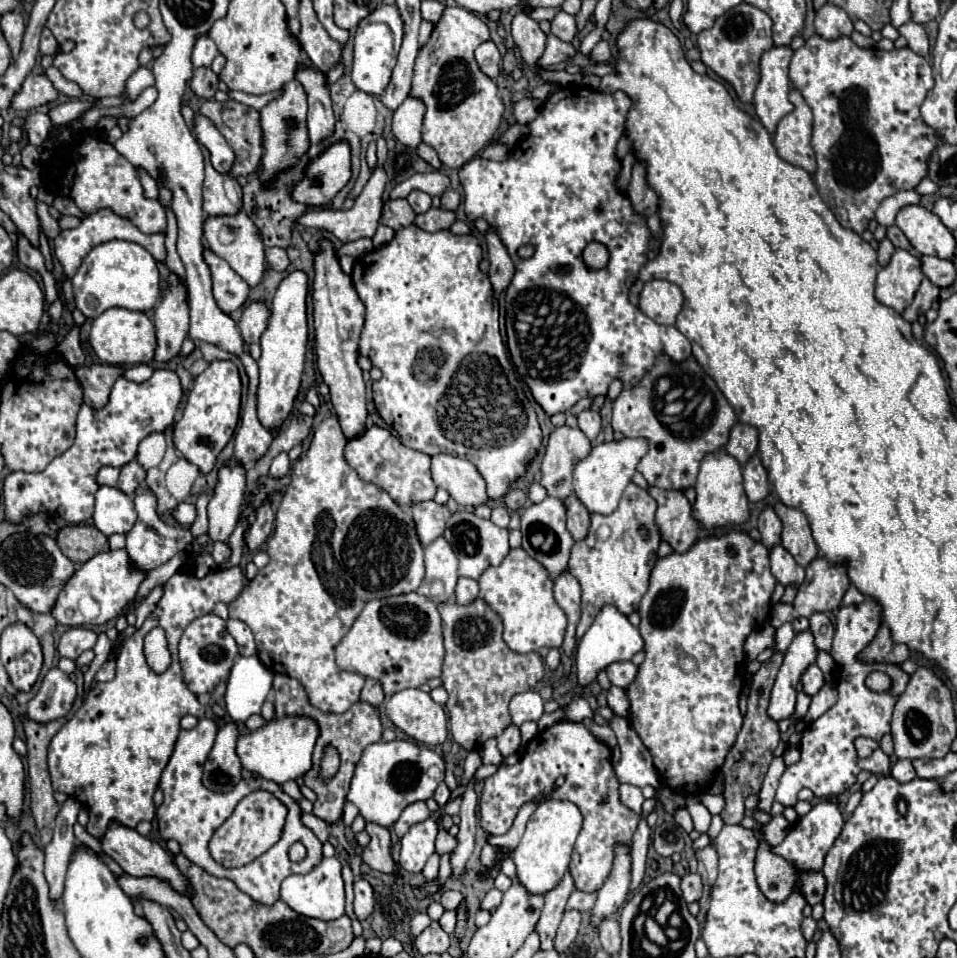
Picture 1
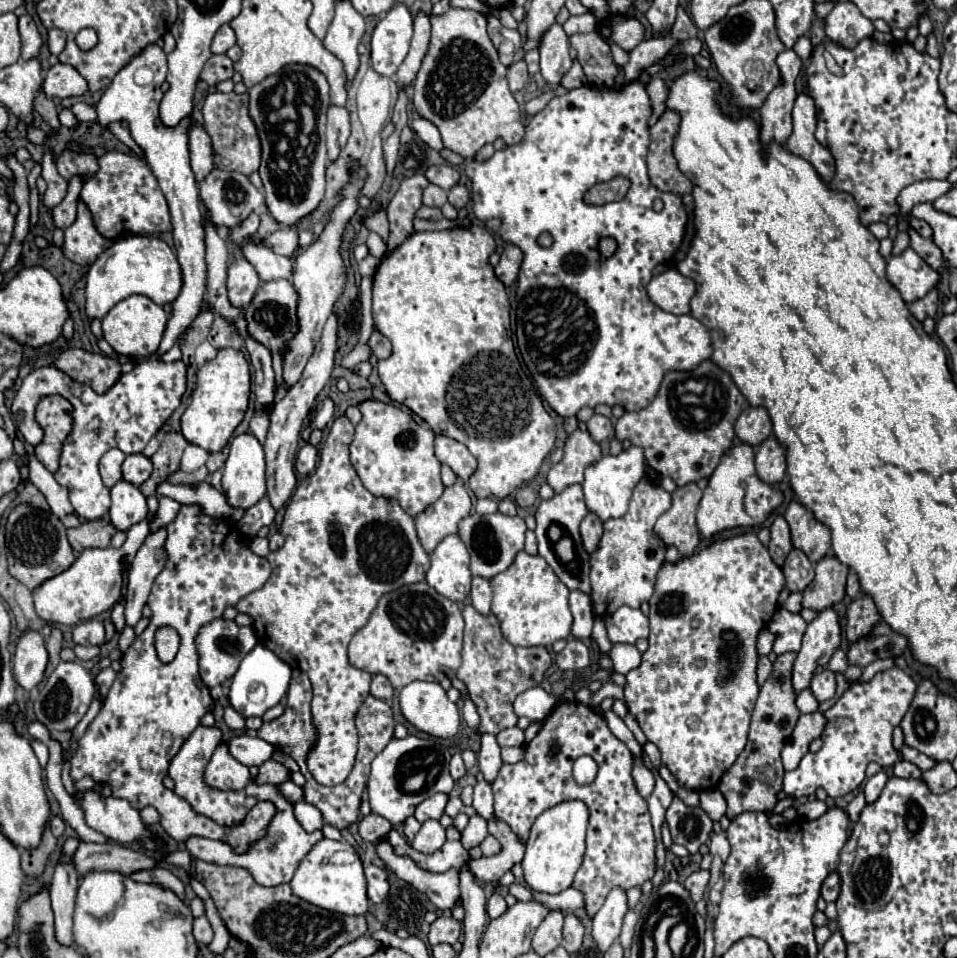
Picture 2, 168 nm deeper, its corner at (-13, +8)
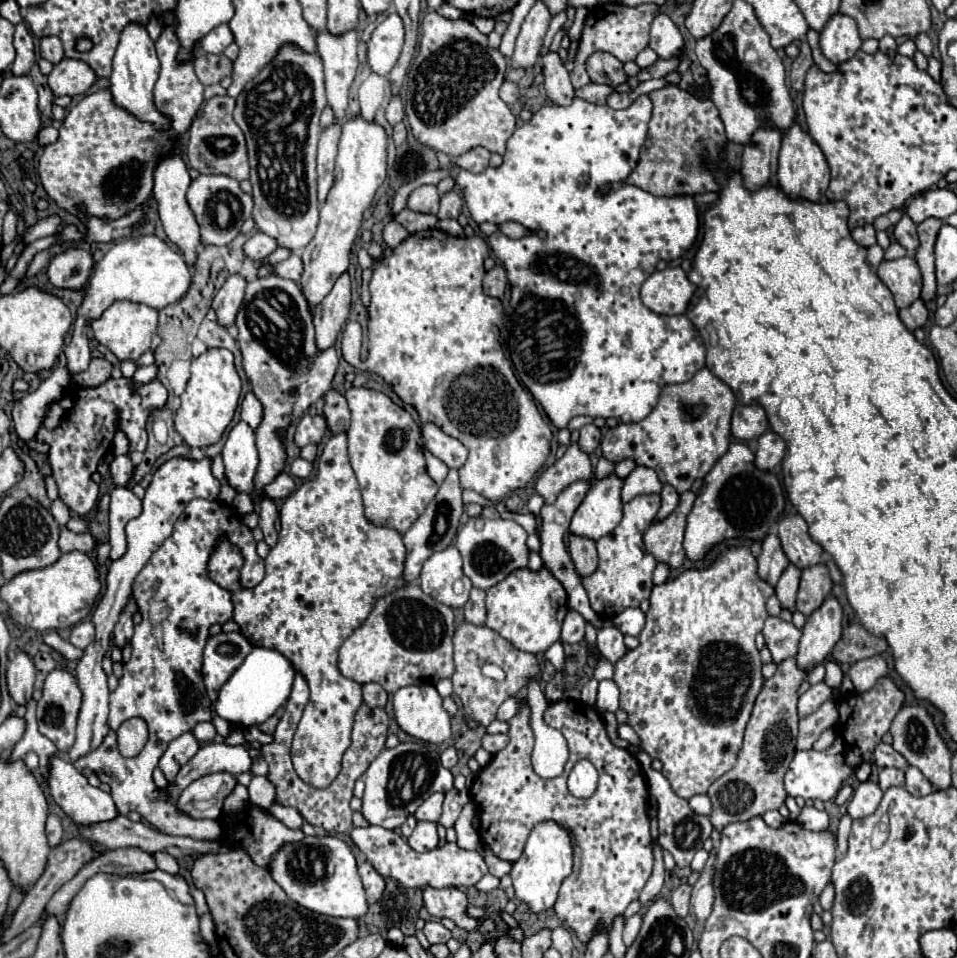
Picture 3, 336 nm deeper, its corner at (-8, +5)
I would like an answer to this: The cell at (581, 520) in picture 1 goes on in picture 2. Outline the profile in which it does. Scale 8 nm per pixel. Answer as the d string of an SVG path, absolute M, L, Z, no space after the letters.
M588 512L586 518L580 524L580 536L584 542L584 548L588 552L596 550L598 540L602 538L602 520L598 520L598 516L594 516L594 512Z

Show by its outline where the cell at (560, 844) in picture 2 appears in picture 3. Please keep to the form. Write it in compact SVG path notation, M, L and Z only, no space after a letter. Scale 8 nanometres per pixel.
M553 821L539 823L537 827L533 827L523 855L519 857L517 863L513 863L513 869L509 873L513 879L517 899L521 899L533 913L543 913L551 909L555 905L561 881L571 873L571 865L573 865L573 847L569 833Z

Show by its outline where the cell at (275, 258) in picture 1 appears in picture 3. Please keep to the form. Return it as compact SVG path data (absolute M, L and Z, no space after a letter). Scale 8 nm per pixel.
M257 231L257 233L245 243L243 253L245 253L245 257L249 257L249 259L265 259L265 257L269 257L275 249L277 249L277 241L271 239L269 235Z

